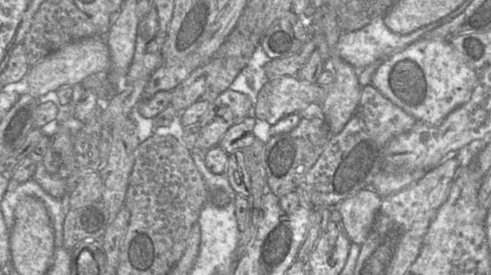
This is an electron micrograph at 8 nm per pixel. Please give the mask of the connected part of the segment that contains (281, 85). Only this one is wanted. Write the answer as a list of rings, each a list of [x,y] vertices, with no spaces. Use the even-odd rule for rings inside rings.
[[[296,76],[270,78],[257,94],[253,116],[274,125],[283,117],[298,113],[311,103],[322,104],[328,88],[302,81]]]

